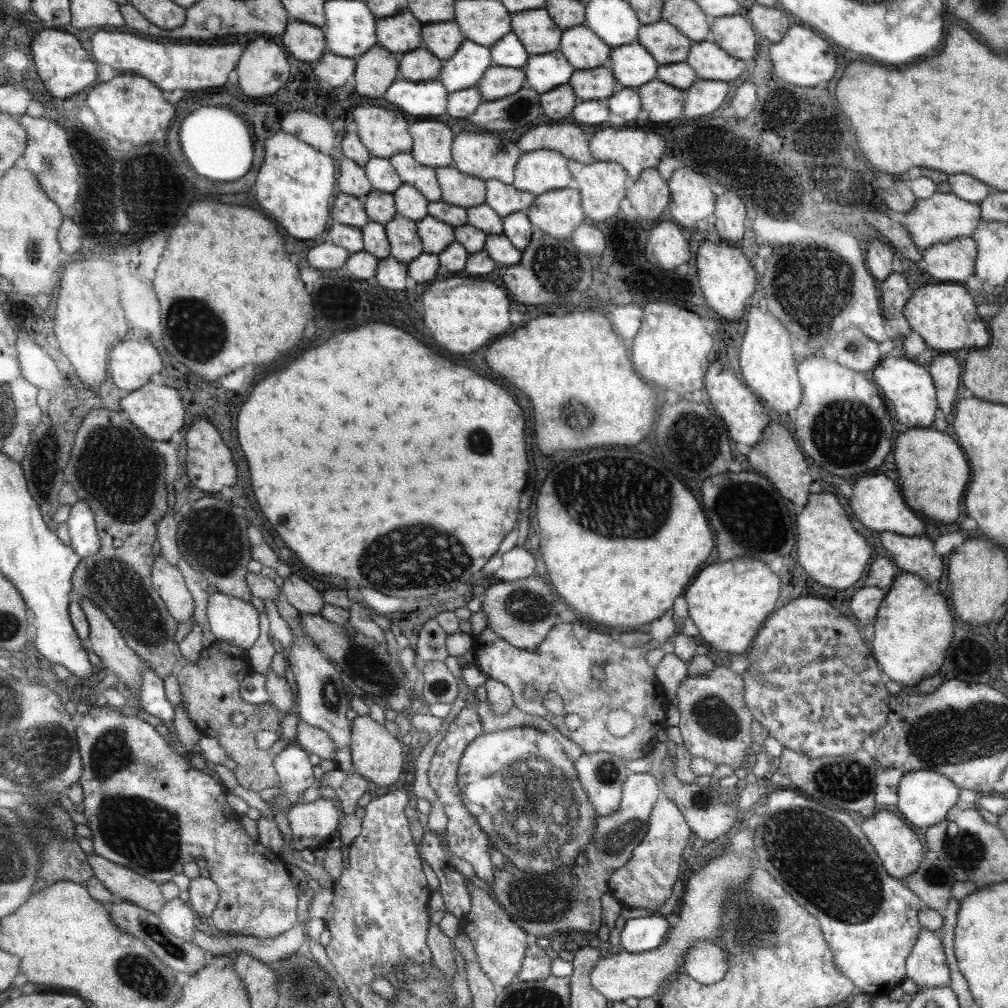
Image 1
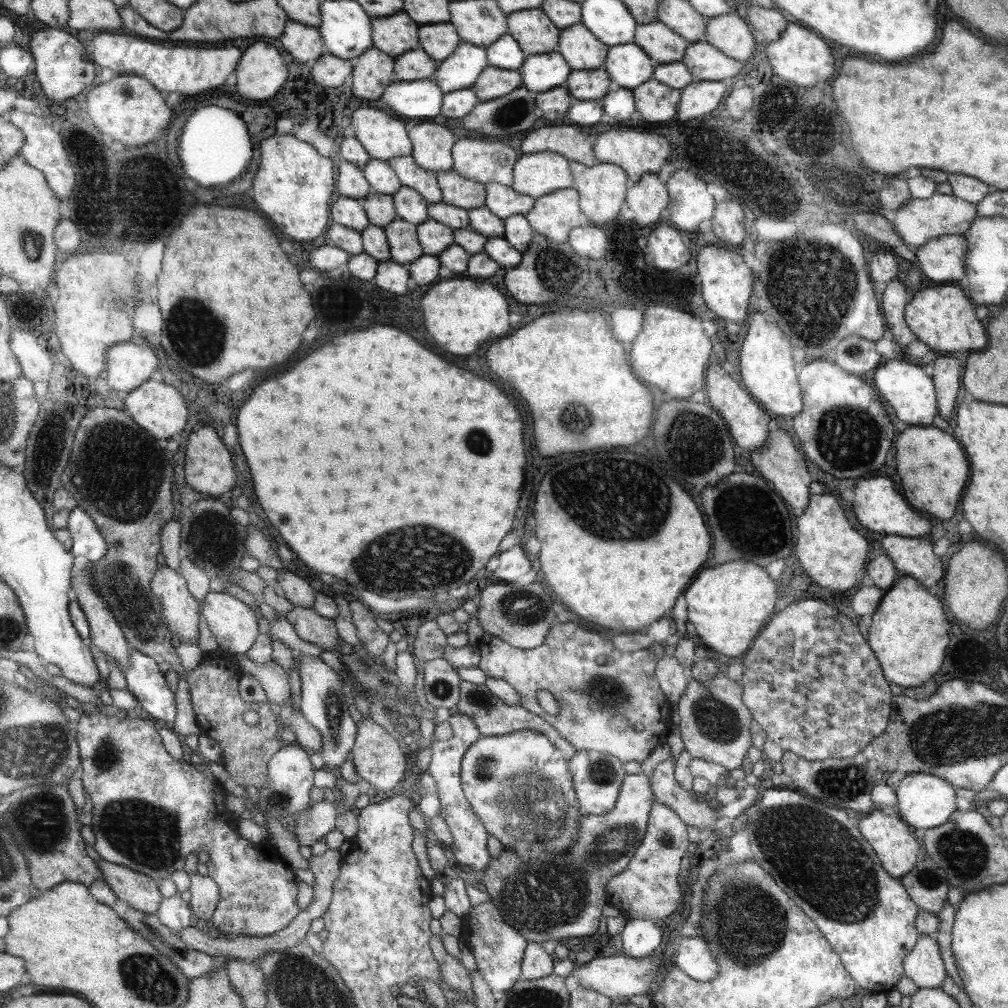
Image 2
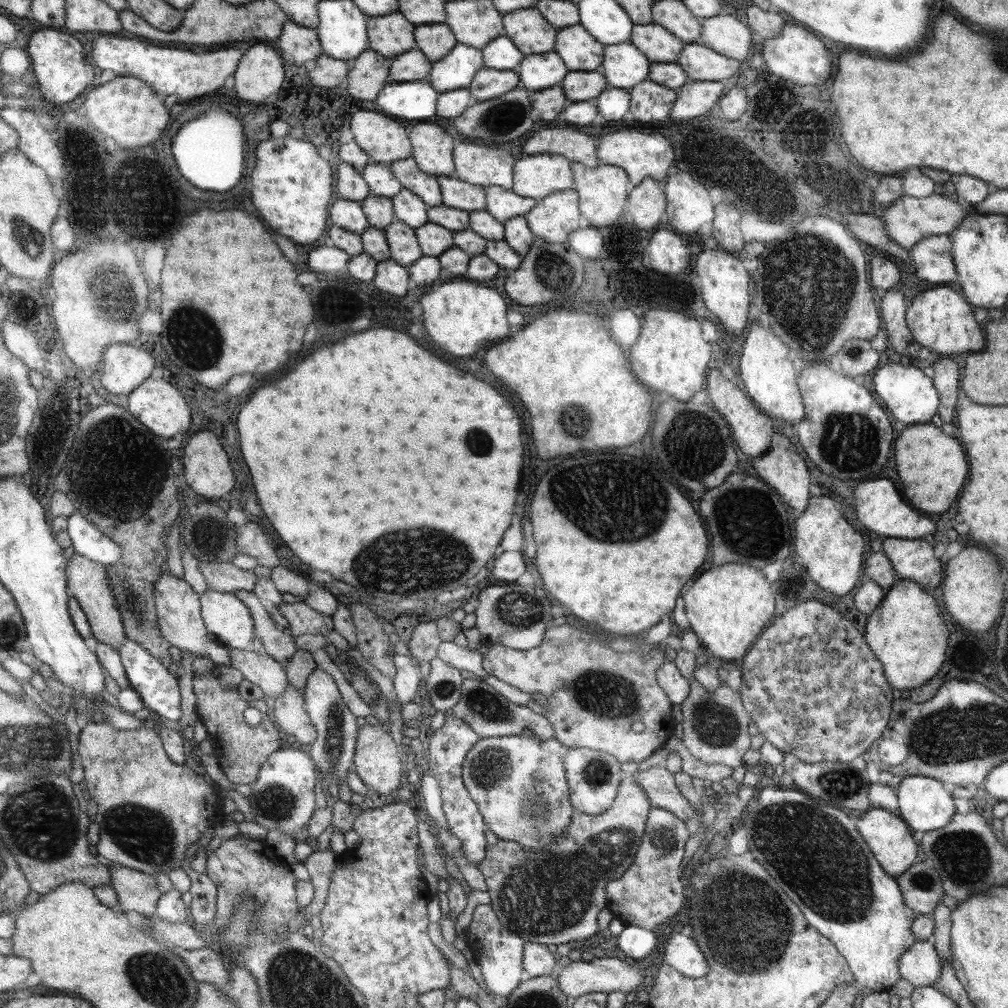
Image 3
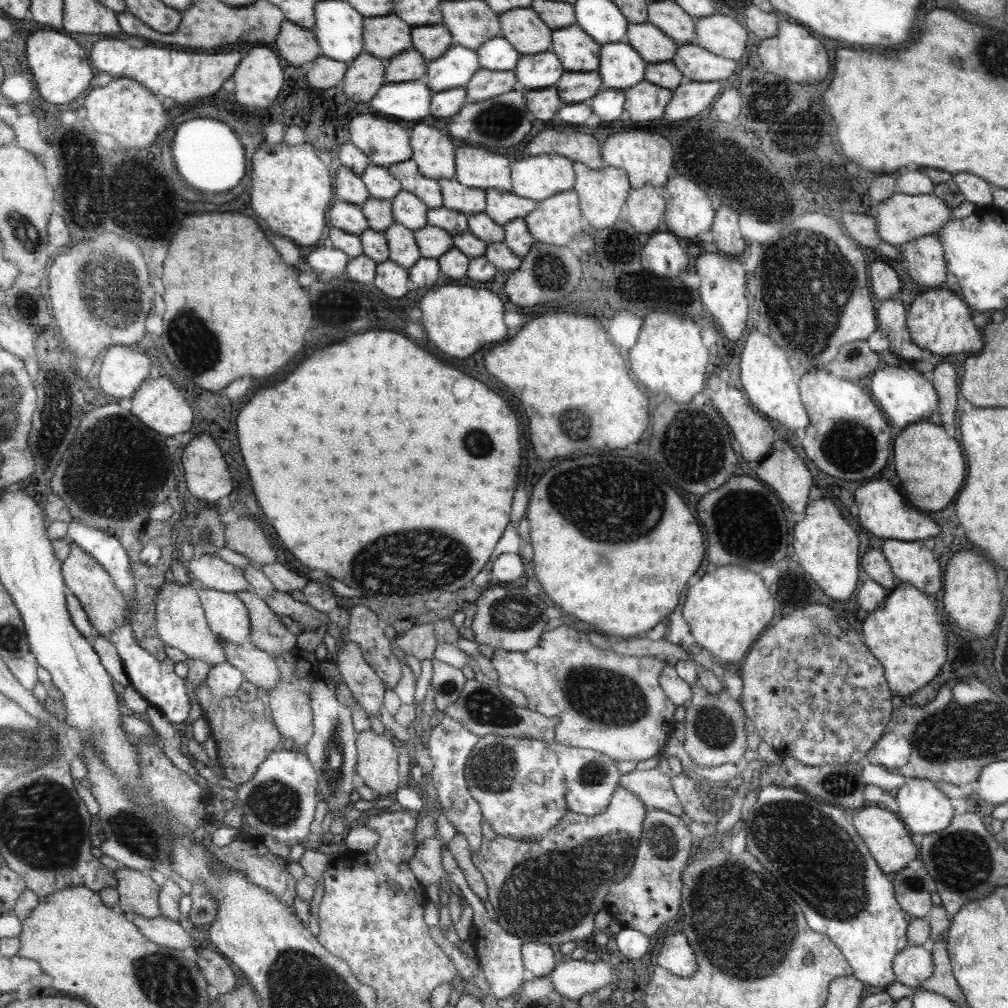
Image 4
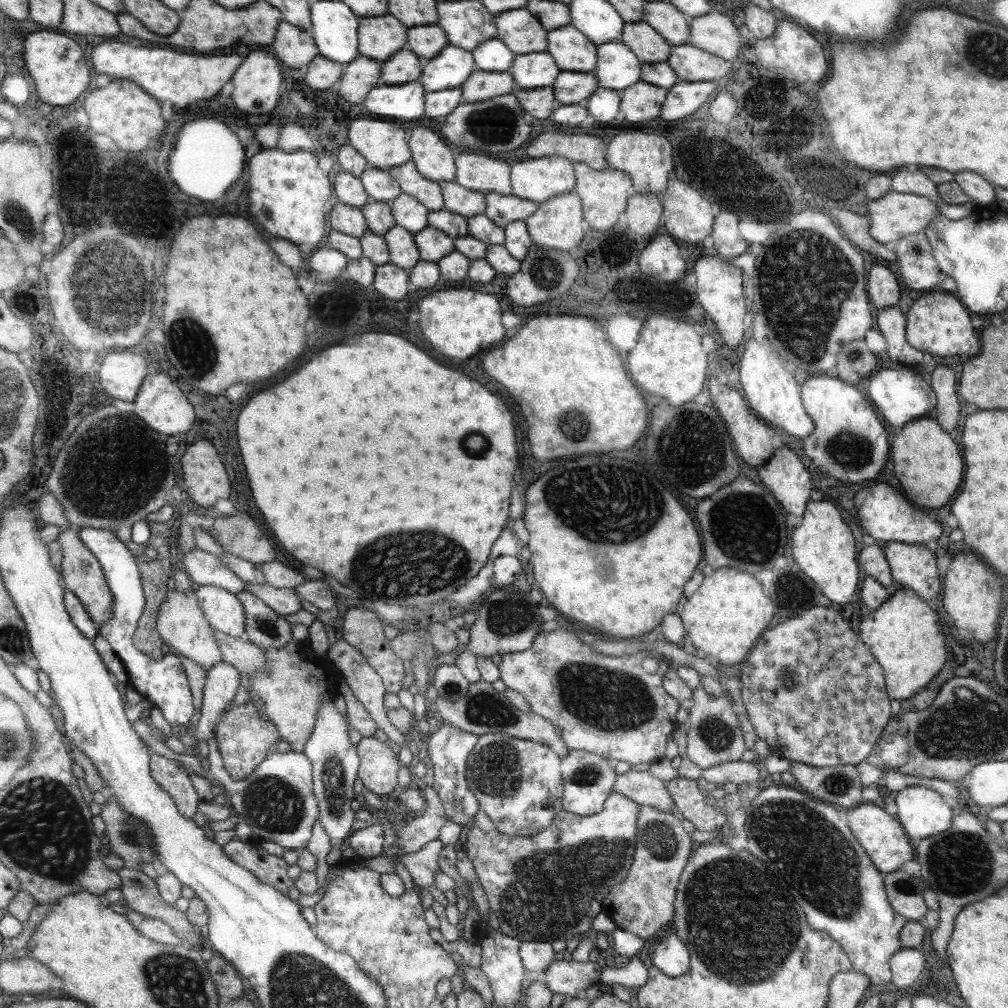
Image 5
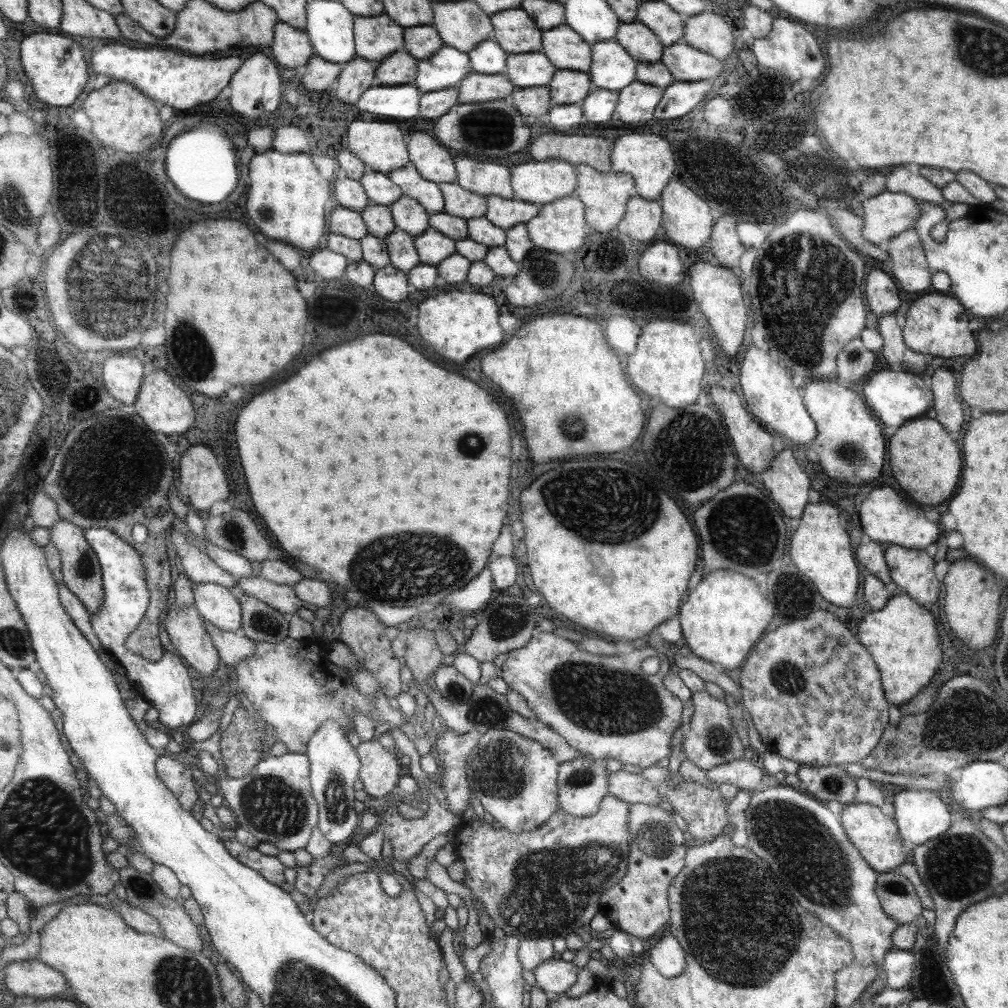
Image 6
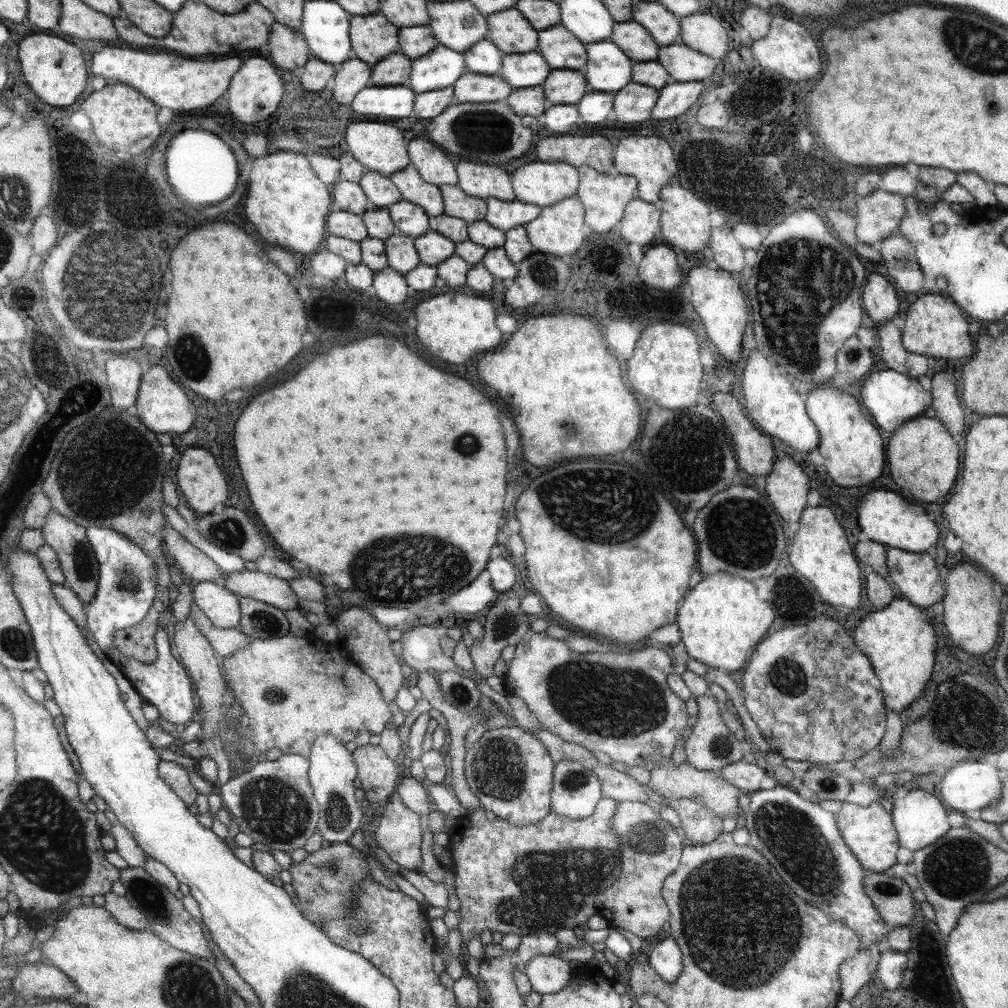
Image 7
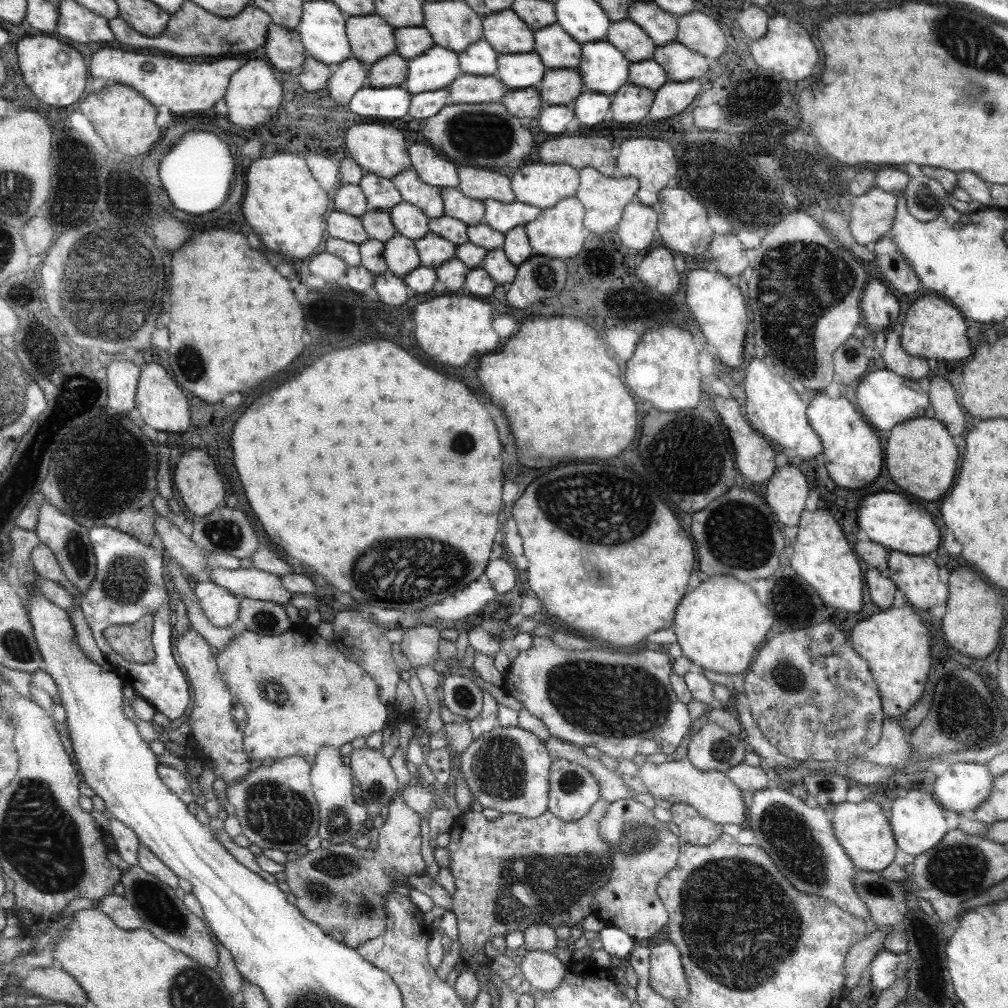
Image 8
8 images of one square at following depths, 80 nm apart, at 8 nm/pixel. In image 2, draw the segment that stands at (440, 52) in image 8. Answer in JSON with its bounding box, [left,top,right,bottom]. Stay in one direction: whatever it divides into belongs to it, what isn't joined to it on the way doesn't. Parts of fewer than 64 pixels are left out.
[431,42,489,94]

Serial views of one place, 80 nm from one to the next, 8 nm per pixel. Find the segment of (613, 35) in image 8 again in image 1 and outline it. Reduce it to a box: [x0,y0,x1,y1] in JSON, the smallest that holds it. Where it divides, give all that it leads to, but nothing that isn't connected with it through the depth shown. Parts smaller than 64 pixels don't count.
[637,20,693,65]

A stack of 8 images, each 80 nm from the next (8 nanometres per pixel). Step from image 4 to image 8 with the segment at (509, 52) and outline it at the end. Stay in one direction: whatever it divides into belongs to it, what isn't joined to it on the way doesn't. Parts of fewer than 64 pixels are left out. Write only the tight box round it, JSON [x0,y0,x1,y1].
[458,38,498,76]

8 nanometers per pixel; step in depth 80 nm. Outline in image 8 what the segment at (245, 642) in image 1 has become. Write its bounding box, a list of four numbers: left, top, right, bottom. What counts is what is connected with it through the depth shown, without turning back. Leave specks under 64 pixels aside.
[195,579,240,630]

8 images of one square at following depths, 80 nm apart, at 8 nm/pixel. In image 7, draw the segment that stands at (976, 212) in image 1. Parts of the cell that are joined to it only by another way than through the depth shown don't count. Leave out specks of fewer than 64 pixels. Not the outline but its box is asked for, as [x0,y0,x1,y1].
[855,189,905,245]

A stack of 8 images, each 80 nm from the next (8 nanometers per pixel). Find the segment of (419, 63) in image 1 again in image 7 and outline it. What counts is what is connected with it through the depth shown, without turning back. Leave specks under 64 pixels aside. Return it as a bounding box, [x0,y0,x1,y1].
[371,52,411,87]

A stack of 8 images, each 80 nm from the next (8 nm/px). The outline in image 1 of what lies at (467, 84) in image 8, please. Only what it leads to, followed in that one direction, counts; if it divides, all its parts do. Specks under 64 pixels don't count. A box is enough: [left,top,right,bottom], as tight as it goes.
[475,64,526,101]

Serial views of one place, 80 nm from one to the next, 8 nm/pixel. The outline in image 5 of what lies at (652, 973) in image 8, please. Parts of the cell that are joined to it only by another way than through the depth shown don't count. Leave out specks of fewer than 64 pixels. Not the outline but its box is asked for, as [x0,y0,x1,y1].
[651,934,690,978]

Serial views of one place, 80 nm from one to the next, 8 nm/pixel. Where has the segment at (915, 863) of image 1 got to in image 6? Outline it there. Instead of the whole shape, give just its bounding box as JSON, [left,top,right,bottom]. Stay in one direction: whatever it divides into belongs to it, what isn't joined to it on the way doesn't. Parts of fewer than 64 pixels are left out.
[839,803,905,873]

